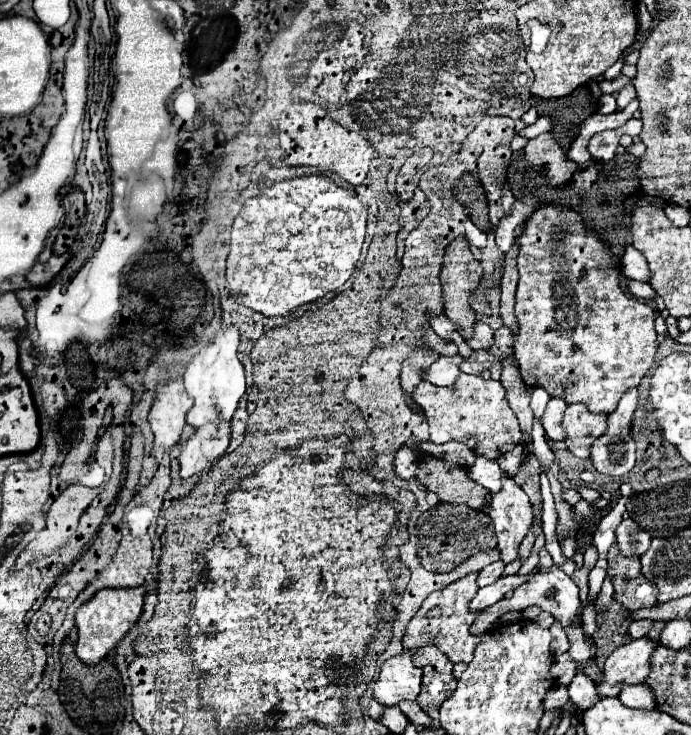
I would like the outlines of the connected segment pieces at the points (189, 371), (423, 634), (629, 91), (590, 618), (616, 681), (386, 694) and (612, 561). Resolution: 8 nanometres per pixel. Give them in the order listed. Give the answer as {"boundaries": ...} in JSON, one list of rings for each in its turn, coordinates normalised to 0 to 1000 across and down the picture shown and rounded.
{"boundaries":[[[[333,445],[327,450],[318,450],[269,499],[266,507],[266,524],[272,540],[278,540],[281,551],[272,562],[272,578],[278,584],[289,584],[298,576],[333,576],[336,565],[344,556],[344,548],[356,532],[353,521],[353,499],[344,491],[344,448]]],[[[677,780],[674,785],[645,796],[637,804],[625,804],[619,810],[619,815],[611,820],[611,826],[605,829],[605,834],[599,837],[599,842],[593,845],[588,864],[582,867],[582,878],[602,888],[611,883],[611,878],[631,878],[640,888],[648,891],[648,897],[654,902],[680,902],[689,878],[695,875],[698,864],[686,864],[680,861],[680,853],[686,848],[686,842],[695,837],[689,831],[680,831],[680,818],[692,804],[692,780]]],[[[916,116],[904,117],[891,133],[893,148],[903,148],[918,133],[922,132],[920,122]]],[[[858,822],[847,827],[842,837],[842,844],[844,844],[845,861],[848,861],[851,867],[858,868],[864,852],[863,831]]],[[[926,867],[889,883],[874,899],[874,924],[865,929],[865,946],[891,948],[897,929],[929,929],[941,916],[941,897],[949,880],[949,869]]],[[[585,886],[553,902],[550,921],[541,932],[541,951],[553,959],[576,959],[585,951],[602,951],[608,924],[611,913],[596,902],[596,891]]],[[[891,739],[880,752],[880,785],[889,796],[889,812],[912,831],[949,826],[952,799],[926,777],[923,758],[900,758]]]]}

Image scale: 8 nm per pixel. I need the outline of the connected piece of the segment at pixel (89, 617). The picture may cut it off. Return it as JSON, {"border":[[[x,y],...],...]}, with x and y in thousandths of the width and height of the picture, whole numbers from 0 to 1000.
{"border":[[[148,801],[127,820],[122,820],[110,831],[110,853],[113,853],[113,875],[110,891],[124,905],[145,902],[197,850],[205,823],[208,823],[211,801]]]}

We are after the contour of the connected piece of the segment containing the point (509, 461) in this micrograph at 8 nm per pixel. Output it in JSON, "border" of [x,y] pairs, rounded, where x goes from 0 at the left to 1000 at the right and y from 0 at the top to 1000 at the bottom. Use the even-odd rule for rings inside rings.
{"border":[[[753,603],[753,605],[747,605],[741,614],[735,614],[732,619],[721,622],[721,630],[724,630],[724,635],[726,635],[726,641],[729,641],[732,646],[744,649],[744,646],[753,641],[753,635],[755,635],[758,622],[761,622],[761,608]]]}

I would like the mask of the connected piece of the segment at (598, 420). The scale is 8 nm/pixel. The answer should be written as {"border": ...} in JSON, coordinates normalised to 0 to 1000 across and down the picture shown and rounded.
{"border":[[[825,548],[813,567],[813,581],[819,586],[819,608],[828,619],[839,624],[851,624],[857,614],[857,603],[877,589],[880,565],[857,562],[842,548]]]}

